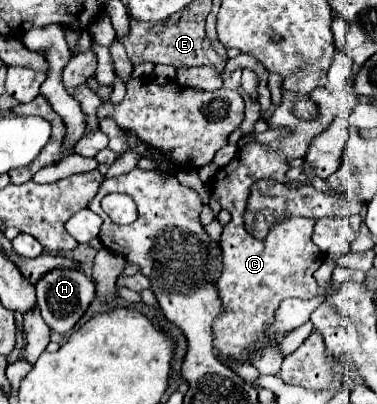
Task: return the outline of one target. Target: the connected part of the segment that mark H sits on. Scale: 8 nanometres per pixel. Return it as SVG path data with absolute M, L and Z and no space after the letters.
M54 268L46 272L38 282L36 282L36 296L38 296L38 306L42 310L44 322L60 334L66 334L68 330L74 328L74 324L80 320L80 316L86 312L94 298L94 282L76 268Z

